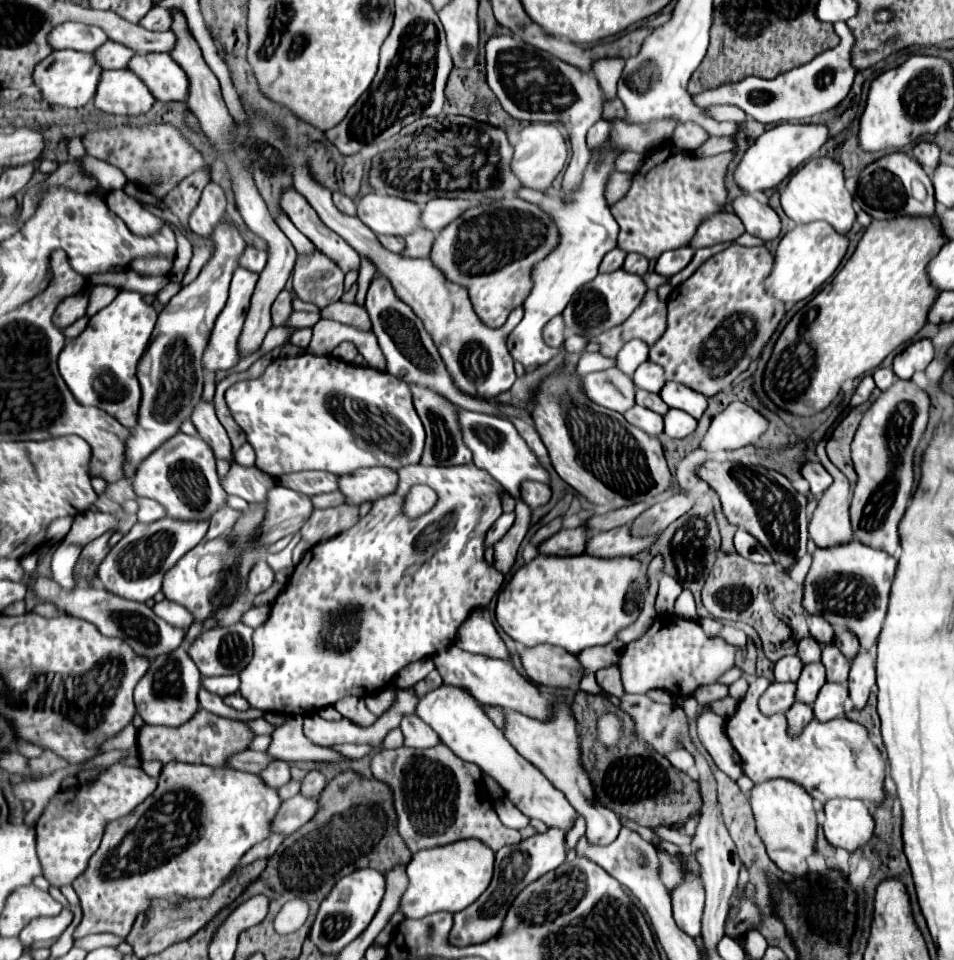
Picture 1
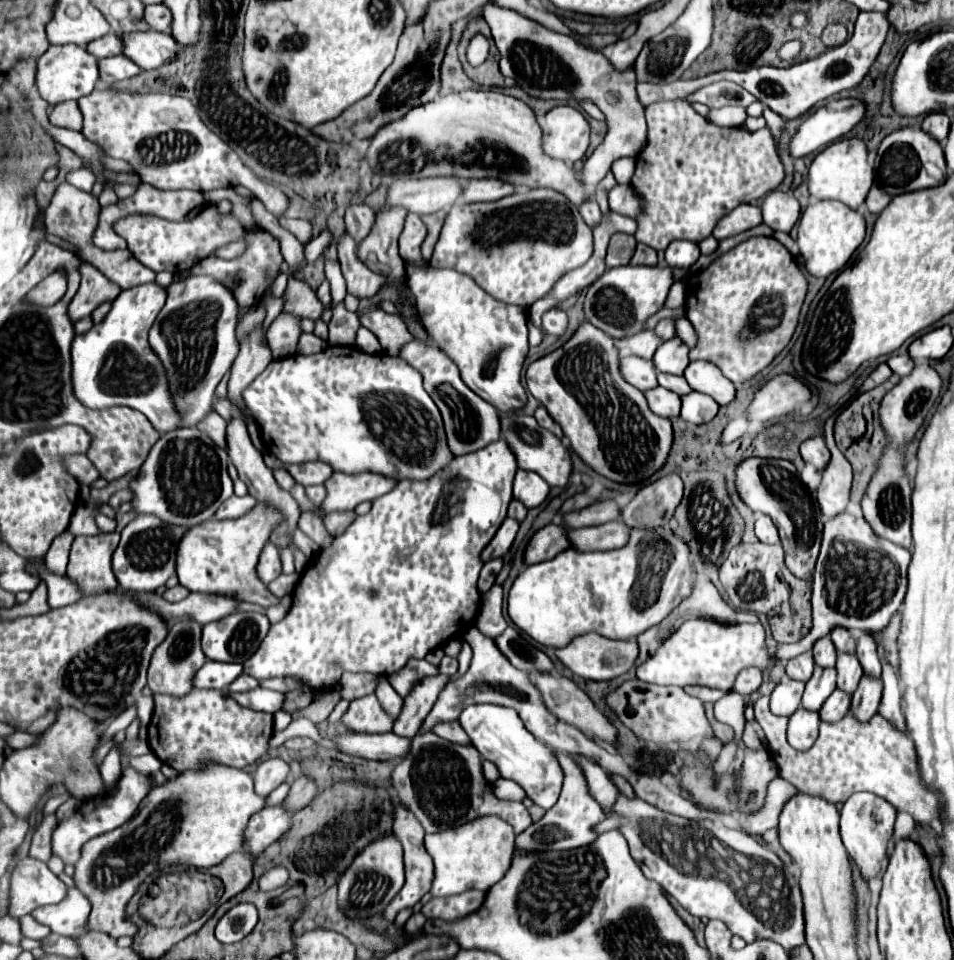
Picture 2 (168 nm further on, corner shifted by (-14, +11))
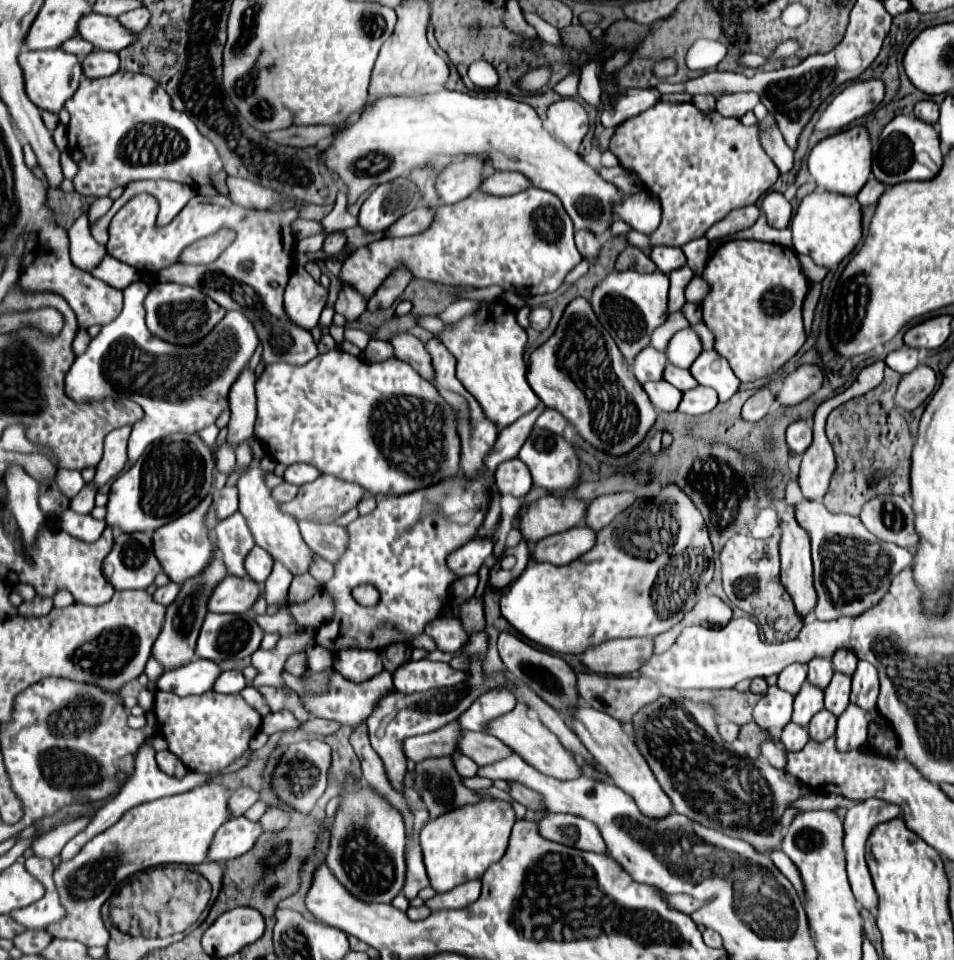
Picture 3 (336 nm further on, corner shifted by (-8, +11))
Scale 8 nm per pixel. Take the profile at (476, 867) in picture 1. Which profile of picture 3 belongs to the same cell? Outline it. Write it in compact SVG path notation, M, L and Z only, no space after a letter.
M500 799L470 803L452 809L436 819L430 819L420 831L420 845L430 885L438 893L446 893L456 885L480 879L480 875L504 855L514 823L516 823L514 807L508 801Z

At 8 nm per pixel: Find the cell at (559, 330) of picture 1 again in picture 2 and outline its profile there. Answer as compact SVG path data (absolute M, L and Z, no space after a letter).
M550 309L542 315L542 327L554 337L562 337L568 329L568 315L562 309Z

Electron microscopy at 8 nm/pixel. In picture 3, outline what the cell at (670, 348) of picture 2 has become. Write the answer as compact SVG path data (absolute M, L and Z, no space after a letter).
M682 329L678 331L672 339L670 339L670 345L668 345L668 361L676 367L684 367L688 369L696 357L702 353L702 343L698 339L698 335L694 333L694 329Z

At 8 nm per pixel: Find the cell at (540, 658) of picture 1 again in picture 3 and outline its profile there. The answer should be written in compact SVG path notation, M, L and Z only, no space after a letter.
M652 637L612 639L598 647L590 647L580 659L590 671L600 675L630 675L652 657L652 651Z

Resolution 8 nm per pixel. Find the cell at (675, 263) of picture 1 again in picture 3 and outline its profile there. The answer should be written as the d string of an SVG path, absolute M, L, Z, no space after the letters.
M664 245L662 247L652 247L650 257L656 263L656 267L666 275L670 271L676 271L676 269L686 265L686 255L682 253L680 247L664 247Z

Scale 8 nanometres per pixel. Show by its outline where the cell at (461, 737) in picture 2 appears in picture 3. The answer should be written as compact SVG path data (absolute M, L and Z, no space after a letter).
M462 731L458 749L462 755L470 757L478 765L490 765L490 763L506 759L508 755L514 753L500 739L496 739L488 733L480 733L480 731Z

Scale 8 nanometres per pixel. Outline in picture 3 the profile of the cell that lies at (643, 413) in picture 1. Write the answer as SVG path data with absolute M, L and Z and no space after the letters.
M660 379L660 381L646 381L644 383L644 391L648 393L652 405L658 409L658 411L676 411L680 399L682 399L682 393L672 387L668 381Z

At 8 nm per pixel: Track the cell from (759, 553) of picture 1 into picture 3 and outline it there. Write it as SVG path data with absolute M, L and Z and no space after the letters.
M762 509L752 525L752 537L756 539L766 539L774 535L774 531L780 529L780 517L774 509Z

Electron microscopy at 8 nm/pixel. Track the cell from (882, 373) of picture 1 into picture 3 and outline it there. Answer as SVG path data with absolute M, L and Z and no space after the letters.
M902 347L898 351L892 351L886 359L886 365L898 373L910 373L916 365L918 365L918 349L912 349L912 347Z

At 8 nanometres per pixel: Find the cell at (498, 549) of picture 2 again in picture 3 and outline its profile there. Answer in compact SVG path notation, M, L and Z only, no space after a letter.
M474 539L474 541L468 541L466 545L454 549L446 557L446 565L454 575L464 577L464 575L478 573L480 565L490 555L492 555L492 539Z

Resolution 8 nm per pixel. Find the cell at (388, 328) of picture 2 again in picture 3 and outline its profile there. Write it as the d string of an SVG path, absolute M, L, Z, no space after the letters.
M398 333L390 339L390 343L394 345L396 357L400 357L408 365L412 365L424 379L428 379L432 383L432 379L434 379L432 357L420 339L416 339L414 335L408 335L408 333Z

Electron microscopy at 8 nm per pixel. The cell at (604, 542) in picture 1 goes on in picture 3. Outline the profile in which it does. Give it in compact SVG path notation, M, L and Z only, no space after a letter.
M572 527L570 531L556 533L540 539L532 547L532 561L536 563L552 563L552 565L568 565L576 557L590 551L596 543L596 533L588 527Z

